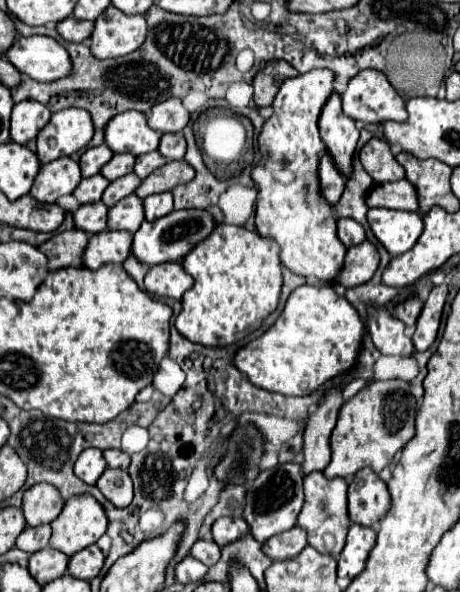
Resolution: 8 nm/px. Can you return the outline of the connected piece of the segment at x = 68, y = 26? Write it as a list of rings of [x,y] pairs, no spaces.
[[[67,17],[67,19],[63,19],[63,21],[57,23],[57,31],[59,31],[59,35],[65,41],[81,43],[81,41],[85,41],[91,35],[93,21],[79,21],[75,17]]]

